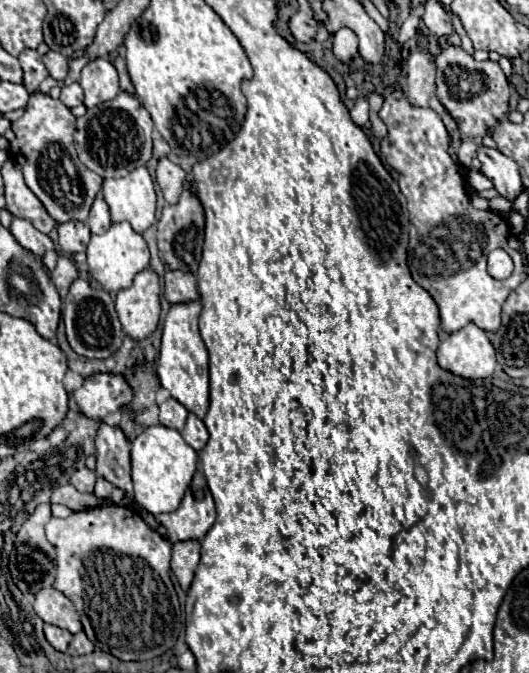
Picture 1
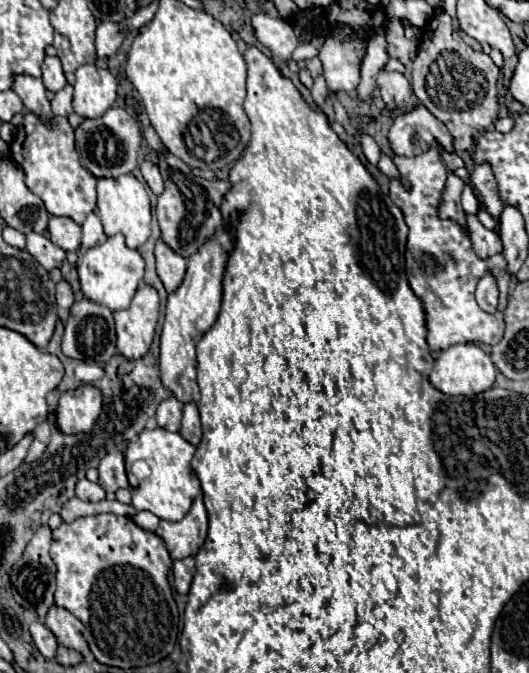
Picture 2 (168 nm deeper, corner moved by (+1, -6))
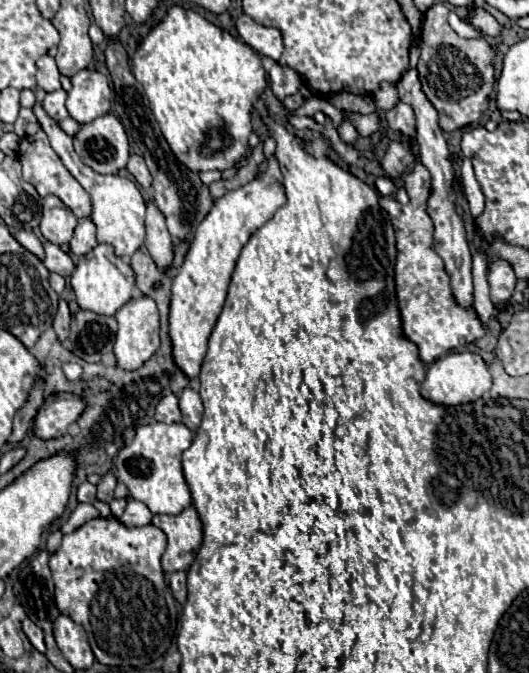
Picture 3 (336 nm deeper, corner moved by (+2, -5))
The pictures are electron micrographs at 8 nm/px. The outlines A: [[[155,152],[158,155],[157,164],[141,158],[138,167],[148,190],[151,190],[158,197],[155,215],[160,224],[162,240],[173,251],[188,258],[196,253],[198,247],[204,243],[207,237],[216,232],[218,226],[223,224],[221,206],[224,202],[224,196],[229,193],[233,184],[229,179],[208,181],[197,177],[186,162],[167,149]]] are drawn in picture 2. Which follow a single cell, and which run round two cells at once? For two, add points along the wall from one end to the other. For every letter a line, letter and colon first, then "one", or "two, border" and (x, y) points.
A: two, border (157, 163), (163, 181), (163, 188), (157, 196)

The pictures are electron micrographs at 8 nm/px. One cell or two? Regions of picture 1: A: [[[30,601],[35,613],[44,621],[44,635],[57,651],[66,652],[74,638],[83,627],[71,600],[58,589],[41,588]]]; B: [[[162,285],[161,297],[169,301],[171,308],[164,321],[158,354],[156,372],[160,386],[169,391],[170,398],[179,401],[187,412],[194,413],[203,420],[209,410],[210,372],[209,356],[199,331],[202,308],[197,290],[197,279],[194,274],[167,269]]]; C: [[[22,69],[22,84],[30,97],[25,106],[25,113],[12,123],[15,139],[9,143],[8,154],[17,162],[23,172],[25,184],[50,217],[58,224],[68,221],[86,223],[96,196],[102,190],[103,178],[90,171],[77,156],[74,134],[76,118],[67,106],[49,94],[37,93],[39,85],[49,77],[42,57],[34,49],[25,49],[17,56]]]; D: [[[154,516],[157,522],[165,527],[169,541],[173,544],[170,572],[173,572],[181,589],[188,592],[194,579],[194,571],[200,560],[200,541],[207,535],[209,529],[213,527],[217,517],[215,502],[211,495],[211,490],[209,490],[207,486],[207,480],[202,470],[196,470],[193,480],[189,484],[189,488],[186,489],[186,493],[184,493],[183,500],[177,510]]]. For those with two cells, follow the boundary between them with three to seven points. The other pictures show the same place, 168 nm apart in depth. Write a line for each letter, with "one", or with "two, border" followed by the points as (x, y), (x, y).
A: two, border (44, 624), (60, 626), (74, 633)
B: two, border (198, 300), (195, 299), (190, 302), (180, 302), (171, 305)
C: one
D: two, border (199, 541), (189, 538), (171, 543)

